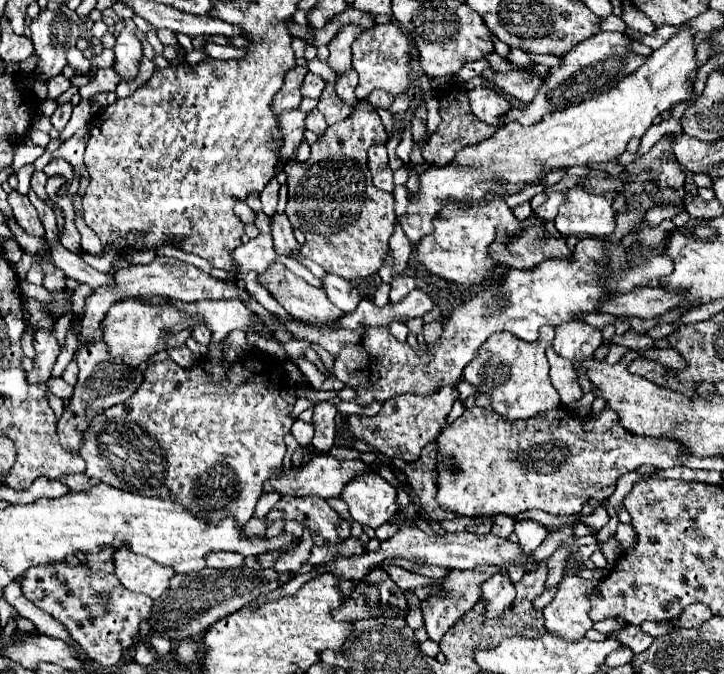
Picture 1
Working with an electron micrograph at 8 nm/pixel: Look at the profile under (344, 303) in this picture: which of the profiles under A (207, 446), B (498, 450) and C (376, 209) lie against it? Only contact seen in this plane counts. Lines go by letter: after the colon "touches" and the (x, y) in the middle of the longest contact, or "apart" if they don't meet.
A: apart
B: apart
C: touches (341, 276)

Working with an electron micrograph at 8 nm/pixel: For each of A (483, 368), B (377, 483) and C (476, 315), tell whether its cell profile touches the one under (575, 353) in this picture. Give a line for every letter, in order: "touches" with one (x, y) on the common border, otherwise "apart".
A: touches (553, 338)
B: apart
C: touches (569, 322)

